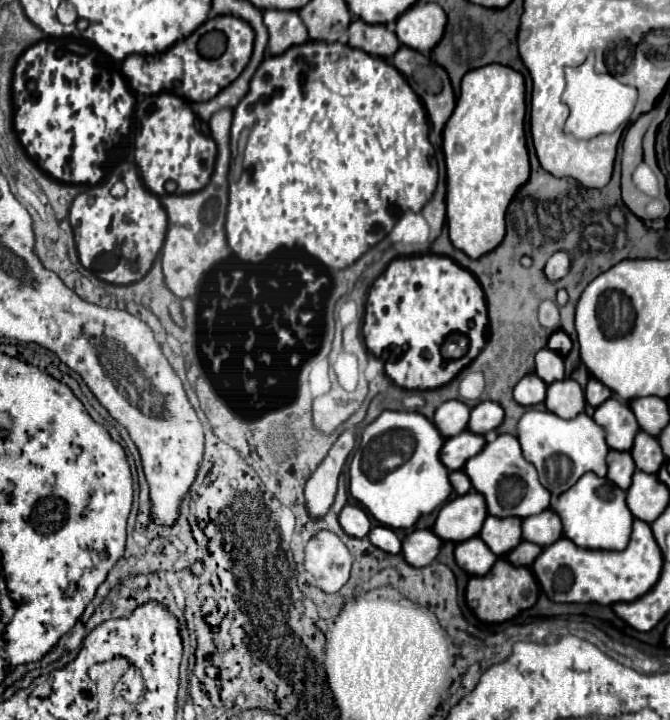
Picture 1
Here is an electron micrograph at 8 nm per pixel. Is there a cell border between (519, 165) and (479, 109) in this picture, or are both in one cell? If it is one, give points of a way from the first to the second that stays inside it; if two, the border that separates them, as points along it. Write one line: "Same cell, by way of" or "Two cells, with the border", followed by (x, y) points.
Same cell, by way of (476, 128)

